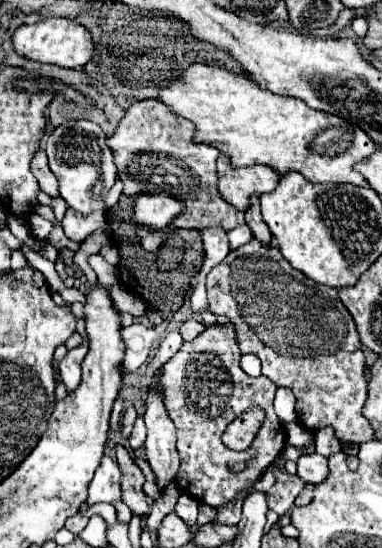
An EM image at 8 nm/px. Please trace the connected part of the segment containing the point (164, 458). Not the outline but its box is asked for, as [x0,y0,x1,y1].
[144,373,180,491]

